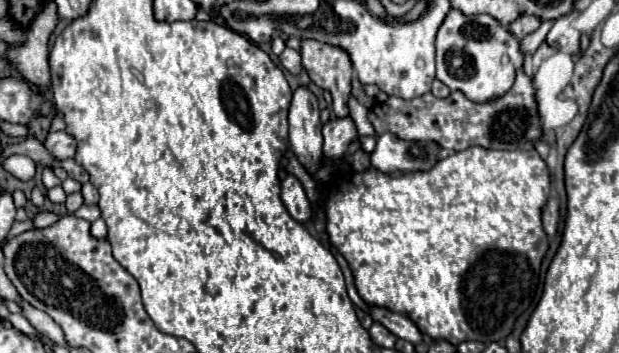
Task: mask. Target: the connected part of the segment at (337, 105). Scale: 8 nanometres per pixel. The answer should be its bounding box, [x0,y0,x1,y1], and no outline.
[301,39,353,117]

